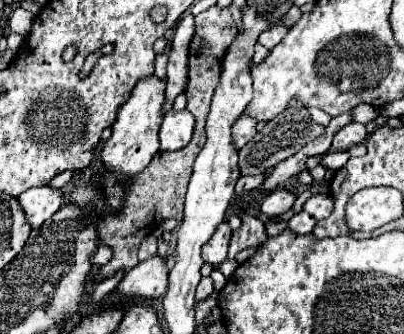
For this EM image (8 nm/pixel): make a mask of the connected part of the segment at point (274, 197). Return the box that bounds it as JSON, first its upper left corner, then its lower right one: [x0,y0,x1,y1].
[261,189,295,215]

